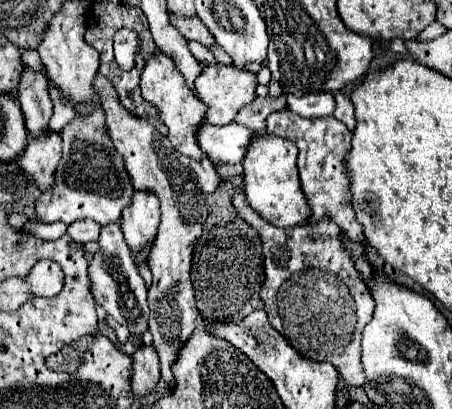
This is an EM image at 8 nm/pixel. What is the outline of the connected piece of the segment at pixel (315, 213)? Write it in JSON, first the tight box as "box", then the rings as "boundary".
{"box":[266,109,364,245],"boundary":[[[284,109],[284,111],[276,111],[266,119],[266,131],[284,139],[290,139],[296,143],[296,147],[300,149],[298,155],[298,171],[300,171],[300,181],[302,181],[302,191],[308,199],[310,205],[310,225],[316,225],[320,219],[332,219],[342,235],[354,243],[362,243],[364,245],[364,235],[362,235],[362,225],[358,225],[350,203],[350,195],[346,191],[348,187],[348,175],[346,175],[346,167],[342,163],[344,153],[350,149],[350,129],[346,125],[342,125],[342,121],[338,121],[336,117],[318,117],[318,119],[302,119],[298,115],[294,115],[292,111]]]}

